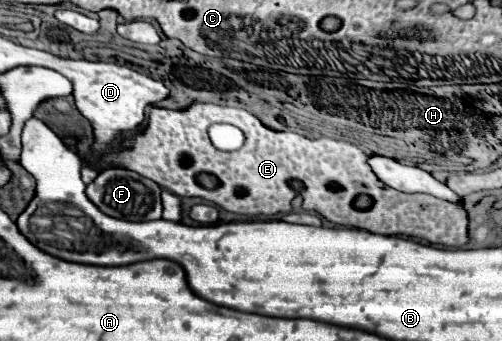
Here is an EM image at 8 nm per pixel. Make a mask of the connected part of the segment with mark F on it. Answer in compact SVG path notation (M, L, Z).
M109 167L91 185L87 185L85 193L105 215L127 219L127 221L161 219L161 187L153 183L151 179L137 175L135 171L121 169L121 167Z

